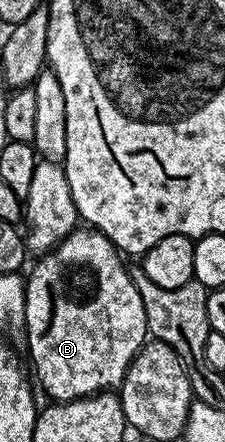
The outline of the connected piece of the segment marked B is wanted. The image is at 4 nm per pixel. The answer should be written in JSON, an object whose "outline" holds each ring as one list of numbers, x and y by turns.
{"outline":[[95,229,71,231,57,247,39,256,26,279,26,313,23,334,28,334,28,355,36,370,35,382,49,395,49,400,69,403,90,395,119,388,130,361,149,338,146,309,132,280,121,252,104,234]]}

